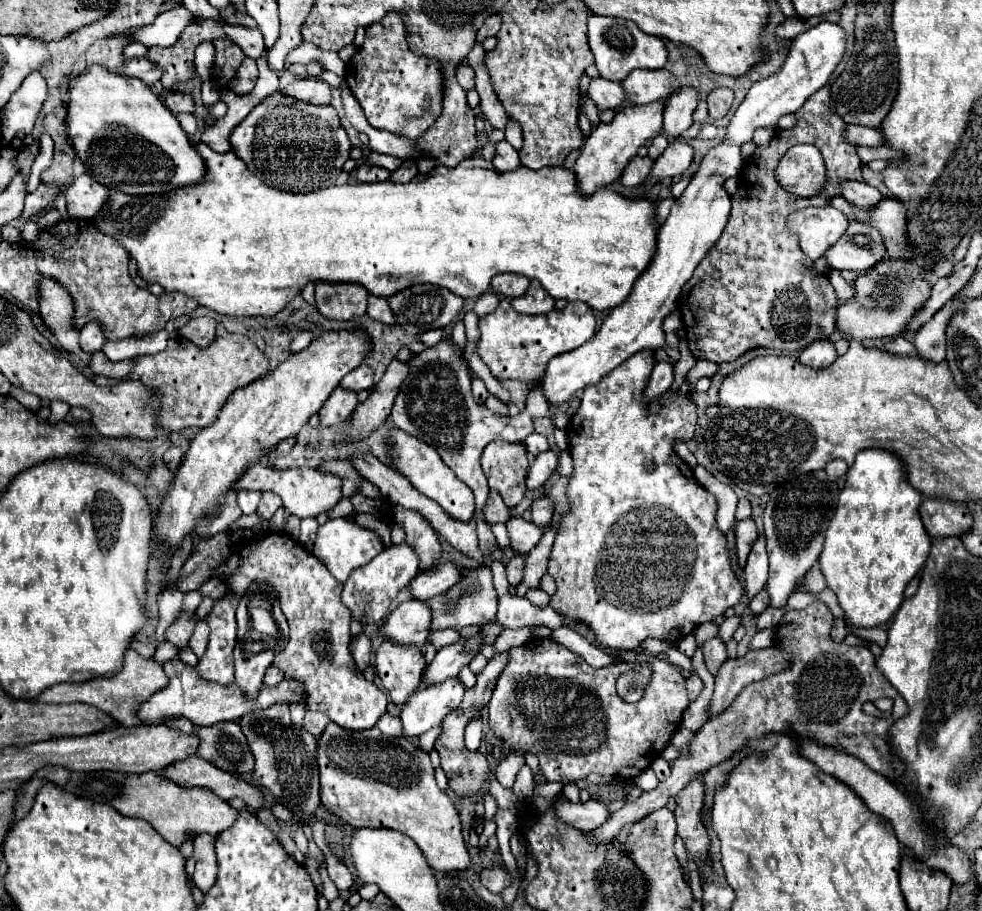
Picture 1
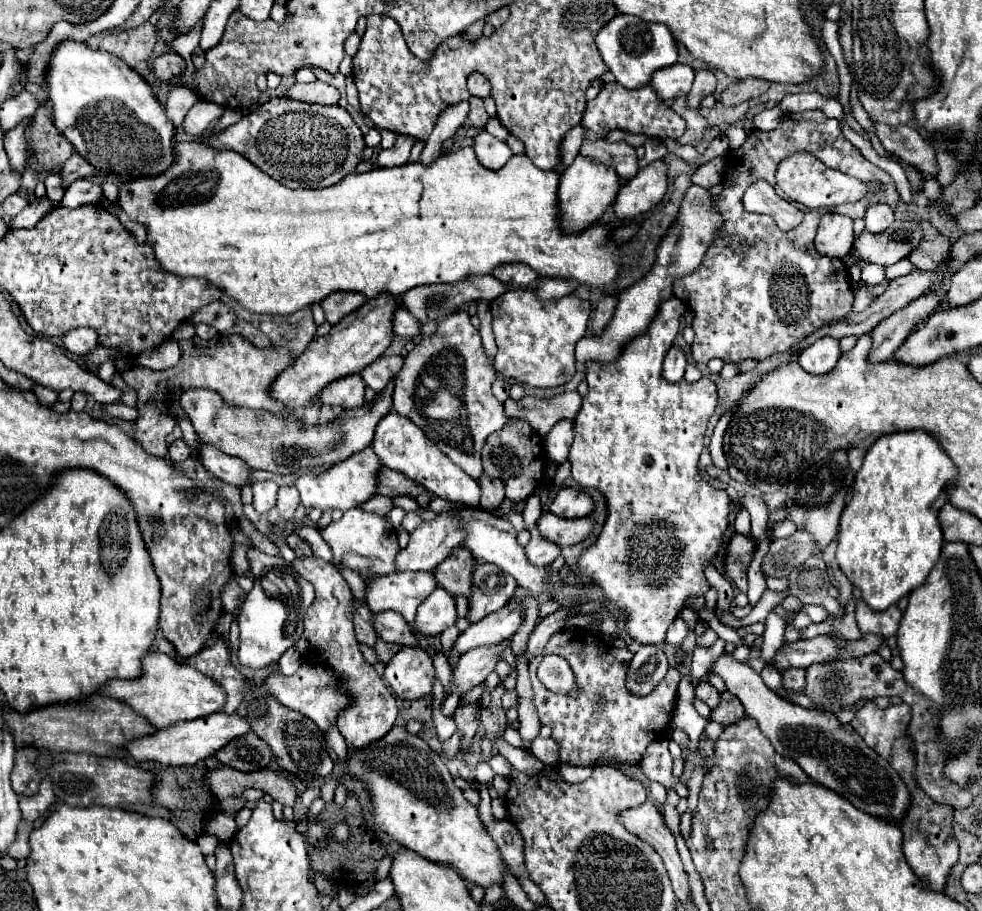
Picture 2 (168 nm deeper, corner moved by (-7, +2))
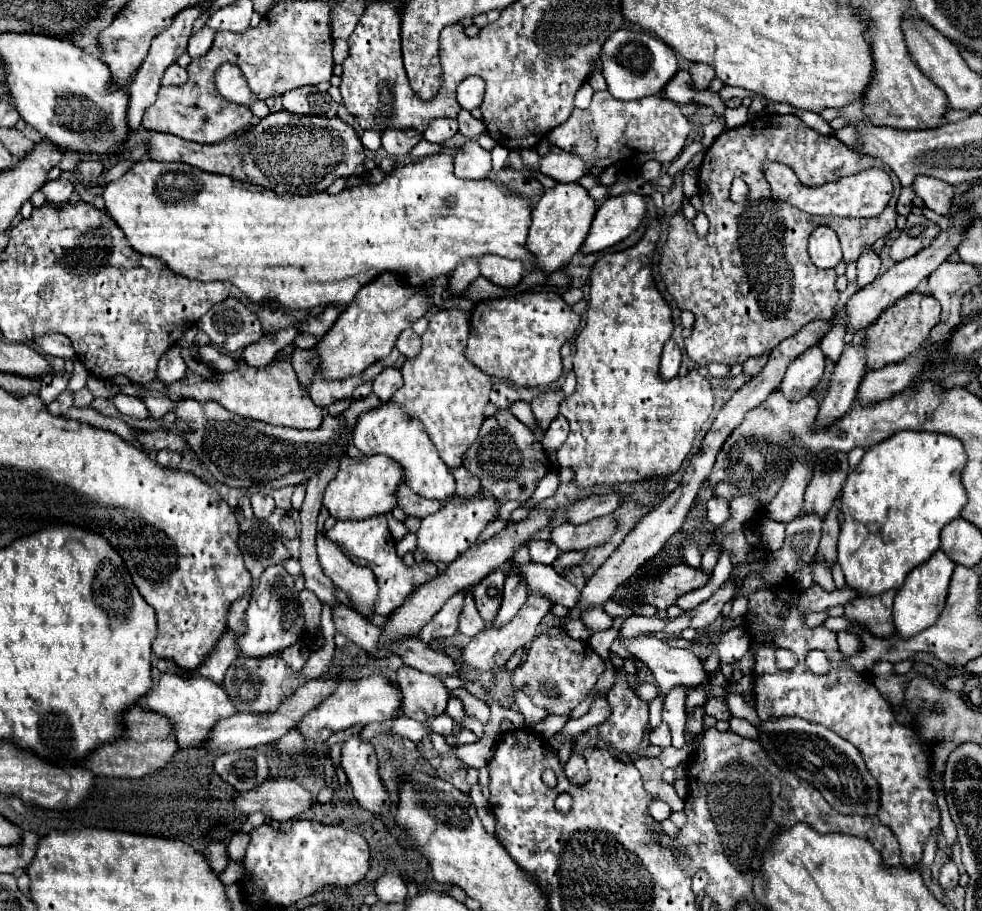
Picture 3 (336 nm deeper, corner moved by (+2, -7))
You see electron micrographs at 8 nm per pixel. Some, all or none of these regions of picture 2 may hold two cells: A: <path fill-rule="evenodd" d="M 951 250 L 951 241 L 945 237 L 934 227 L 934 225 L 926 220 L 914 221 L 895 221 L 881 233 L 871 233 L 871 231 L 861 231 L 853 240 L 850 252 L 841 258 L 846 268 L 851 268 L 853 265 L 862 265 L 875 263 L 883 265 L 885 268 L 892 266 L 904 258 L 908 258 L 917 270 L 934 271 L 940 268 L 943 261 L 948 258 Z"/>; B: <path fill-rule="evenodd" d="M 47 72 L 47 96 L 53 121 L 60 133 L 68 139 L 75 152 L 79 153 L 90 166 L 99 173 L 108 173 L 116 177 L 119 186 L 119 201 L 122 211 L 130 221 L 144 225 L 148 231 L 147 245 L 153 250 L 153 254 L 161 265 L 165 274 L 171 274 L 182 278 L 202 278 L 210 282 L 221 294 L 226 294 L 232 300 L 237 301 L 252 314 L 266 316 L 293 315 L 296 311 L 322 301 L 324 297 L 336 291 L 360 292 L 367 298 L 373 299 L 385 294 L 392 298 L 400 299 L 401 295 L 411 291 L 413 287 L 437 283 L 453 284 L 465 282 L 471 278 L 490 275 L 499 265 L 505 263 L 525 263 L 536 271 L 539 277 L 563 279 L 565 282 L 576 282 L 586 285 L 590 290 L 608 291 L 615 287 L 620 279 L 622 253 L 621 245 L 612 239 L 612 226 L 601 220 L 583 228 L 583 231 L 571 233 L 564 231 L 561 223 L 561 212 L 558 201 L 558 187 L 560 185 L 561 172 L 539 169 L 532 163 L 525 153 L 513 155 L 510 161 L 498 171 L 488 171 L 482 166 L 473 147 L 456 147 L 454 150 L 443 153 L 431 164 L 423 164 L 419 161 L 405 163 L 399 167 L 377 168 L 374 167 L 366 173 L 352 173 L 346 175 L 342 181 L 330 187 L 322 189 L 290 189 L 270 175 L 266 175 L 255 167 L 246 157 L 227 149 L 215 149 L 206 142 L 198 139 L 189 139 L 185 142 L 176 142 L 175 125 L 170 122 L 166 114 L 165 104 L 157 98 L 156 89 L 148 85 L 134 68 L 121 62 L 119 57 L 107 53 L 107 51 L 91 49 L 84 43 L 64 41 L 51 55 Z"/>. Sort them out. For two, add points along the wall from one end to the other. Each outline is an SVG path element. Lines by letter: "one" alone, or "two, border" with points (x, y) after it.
A: two, border (917, 220), (916, 222), (920, 227), (920, 237), (907, 257)
B: two, border (176, 142), (176, 161), (169, 169), (154, 177), (136, 178), (119, 186)

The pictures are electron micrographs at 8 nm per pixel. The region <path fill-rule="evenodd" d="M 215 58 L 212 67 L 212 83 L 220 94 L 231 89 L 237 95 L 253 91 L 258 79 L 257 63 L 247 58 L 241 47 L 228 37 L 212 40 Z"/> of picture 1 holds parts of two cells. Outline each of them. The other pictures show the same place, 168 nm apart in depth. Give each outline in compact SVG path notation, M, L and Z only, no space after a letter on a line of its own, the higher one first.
M226 36L214 39L212 42L215 47L212 83L221 94L230 89L232 79L236 77L239 66L247 57L241 47Z
M246 58L239 66L236 77L230 83L231 91L234 91L237 95L249 94L255 87L257 75L257 63L254 59Z

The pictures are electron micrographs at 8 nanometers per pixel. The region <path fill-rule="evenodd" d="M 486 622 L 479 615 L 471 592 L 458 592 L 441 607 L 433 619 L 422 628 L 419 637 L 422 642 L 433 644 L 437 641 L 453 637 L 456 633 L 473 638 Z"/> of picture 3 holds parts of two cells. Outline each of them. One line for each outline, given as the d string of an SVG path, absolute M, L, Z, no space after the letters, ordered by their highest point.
M466 591L458 592L451 596L451 599L447 600L447 603L441 607L433 619L425 624L418 637L422 642L433 644L435 638L438 638L437 641L441 641L458 633L459 616L466 593Z
M467 592L464 598L464 605L459 616L458 633L464 634L469 638L473 638L483 628L486 627L486 622L479 615L476 604L471 592Z

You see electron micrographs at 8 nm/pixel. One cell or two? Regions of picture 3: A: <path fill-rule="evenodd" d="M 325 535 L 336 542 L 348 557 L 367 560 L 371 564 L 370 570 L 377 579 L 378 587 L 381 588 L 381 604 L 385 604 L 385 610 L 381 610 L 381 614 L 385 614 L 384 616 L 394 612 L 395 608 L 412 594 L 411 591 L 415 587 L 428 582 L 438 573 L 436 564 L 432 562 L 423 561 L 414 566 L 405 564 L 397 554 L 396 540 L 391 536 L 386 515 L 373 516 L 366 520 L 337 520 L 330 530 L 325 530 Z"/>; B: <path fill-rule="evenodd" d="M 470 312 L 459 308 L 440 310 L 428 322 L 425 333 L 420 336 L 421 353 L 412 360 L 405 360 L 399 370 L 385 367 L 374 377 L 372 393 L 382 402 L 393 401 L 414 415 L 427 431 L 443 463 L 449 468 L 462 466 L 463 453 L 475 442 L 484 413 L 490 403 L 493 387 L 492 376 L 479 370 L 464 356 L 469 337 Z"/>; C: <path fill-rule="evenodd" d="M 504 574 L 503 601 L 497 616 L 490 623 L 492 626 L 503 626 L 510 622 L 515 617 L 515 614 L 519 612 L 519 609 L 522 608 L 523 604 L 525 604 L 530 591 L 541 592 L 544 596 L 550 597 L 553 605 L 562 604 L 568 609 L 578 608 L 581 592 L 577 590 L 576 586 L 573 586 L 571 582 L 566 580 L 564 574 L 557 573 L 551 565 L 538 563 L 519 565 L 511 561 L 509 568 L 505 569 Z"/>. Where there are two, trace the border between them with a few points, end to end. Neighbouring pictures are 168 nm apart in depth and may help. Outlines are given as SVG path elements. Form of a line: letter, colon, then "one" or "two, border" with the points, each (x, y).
A: one
B: two, border (400, 370), (403, 382), (391, 397), (392, 400)
C: two, border (509, 567), (513, 566), (522, 575), (523, 581), (530, 590)

